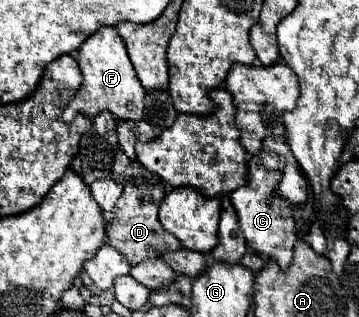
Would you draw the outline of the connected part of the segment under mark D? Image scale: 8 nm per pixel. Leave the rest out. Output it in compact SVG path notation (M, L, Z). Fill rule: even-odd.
M129 184L129 188L123 190L119 204L115 206L115 220L111 222L111 228L107 228L107 242L113 248L117 248L129 260L131 266L137 266L139 262L143 262L147 258L157 258L157 256L163 256L165 252L181 248L179 240L175 236L171 236L169 232L165 238L165 228L161 226L161 222L157 218L163 196L165 196L163 184L153 184L153 186Z

